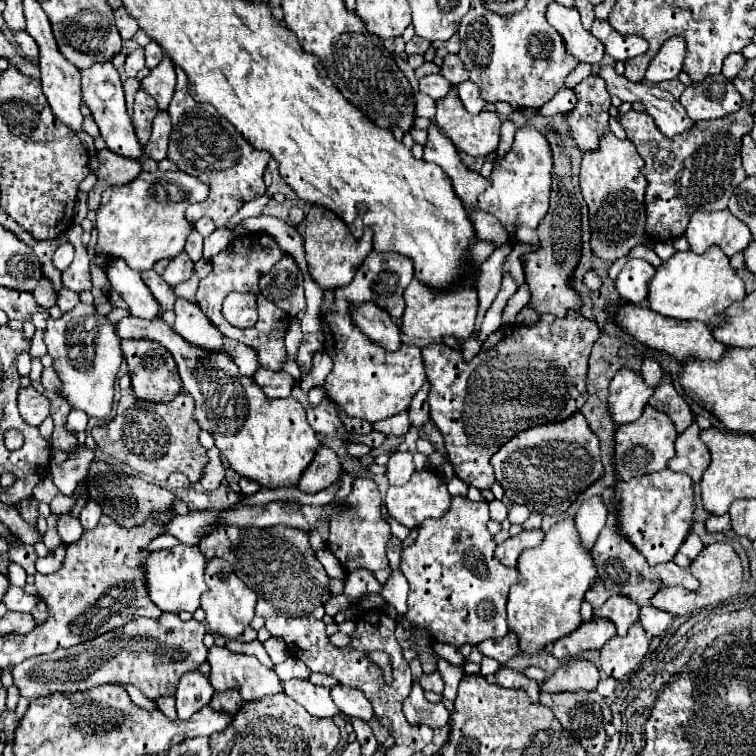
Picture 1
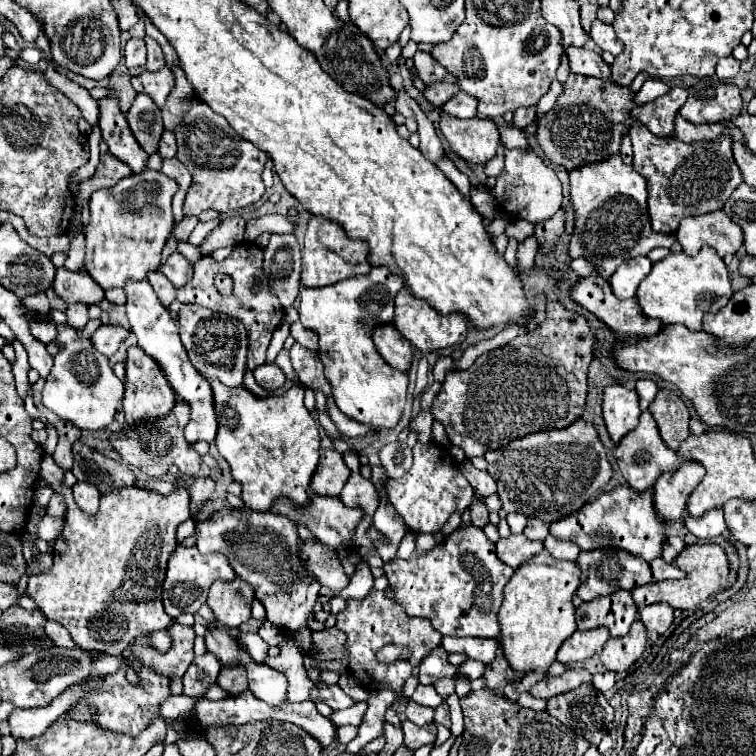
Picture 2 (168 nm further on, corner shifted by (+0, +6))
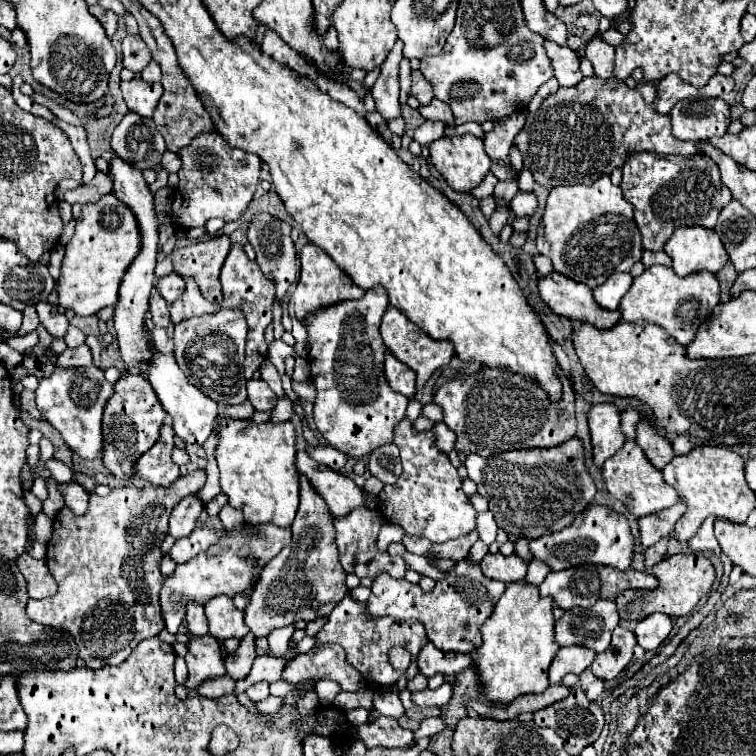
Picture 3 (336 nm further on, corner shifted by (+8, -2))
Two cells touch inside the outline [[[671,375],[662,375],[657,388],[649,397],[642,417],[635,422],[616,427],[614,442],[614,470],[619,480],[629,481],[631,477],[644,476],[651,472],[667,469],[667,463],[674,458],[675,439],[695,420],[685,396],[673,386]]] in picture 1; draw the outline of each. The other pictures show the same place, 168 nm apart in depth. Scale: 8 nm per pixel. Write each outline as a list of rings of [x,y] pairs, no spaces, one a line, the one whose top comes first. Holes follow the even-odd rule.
[[[662,375],[660,383],[649,397],[648,405],[667,414],[677,434],[682,434],[693,425],[695,417],[685,396],[679,393],[673,385],[671,375]]]
[[[647,405],[642,417],[635,422],[616,427],[614,442],[614,470],[619,480],[629,481],[631,477],[644,476],[651,472],[667,469],[667,463],[674,458],[677,431],[664,412]]]

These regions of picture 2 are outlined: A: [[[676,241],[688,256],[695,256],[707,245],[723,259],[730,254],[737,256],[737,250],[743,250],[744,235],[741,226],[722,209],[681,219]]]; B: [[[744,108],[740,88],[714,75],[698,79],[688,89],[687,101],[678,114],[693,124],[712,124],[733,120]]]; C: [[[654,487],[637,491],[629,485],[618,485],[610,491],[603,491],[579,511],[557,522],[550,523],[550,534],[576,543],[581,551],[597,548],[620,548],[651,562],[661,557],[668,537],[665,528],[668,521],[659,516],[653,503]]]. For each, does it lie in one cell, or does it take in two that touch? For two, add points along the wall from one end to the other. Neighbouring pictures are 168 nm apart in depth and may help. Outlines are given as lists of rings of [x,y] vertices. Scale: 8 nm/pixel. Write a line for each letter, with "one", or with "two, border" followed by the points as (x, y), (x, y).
A: one
B: one
C: one

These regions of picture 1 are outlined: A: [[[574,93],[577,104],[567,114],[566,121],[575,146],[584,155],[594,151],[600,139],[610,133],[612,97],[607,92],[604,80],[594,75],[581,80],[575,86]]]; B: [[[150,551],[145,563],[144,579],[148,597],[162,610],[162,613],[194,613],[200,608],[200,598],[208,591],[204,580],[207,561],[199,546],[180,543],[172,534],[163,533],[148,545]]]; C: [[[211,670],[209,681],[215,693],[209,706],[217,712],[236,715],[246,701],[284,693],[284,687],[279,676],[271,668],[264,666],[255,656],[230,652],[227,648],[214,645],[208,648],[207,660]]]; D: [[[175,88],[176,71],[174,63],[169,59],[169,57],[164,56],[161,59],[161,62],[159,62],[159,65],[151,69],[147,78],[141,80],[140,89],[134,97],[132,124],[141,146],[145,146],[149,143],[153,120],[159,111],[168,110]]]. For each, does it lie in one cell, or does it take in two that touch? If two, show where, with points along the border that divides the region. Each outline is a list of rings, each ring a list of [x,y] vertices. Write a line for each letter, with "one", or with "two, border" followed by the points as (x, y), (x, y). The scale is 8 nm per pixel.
A: one
B: two, border (179, 542), (171, 547), (150, 551)
C: two, border (215, 693), (233, 688), (245, 701)
D: two, border (140, 89), (142, 88), (154, 99), (159, 110)

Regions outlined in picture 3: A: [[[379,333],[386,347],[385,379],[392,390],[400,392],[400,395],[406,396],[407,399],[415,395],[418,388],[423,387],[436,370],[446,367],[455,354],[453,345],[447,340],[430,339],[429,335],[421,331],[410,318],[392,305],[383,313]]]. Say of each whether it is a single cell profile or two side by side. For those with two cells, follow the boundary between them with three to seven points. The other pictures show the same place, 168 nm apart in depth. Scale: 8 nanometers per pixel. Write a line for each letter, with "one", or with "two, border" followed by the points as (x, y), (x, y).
A: two, border (386, 351), (388, 350), (414, 373), (417, 388)

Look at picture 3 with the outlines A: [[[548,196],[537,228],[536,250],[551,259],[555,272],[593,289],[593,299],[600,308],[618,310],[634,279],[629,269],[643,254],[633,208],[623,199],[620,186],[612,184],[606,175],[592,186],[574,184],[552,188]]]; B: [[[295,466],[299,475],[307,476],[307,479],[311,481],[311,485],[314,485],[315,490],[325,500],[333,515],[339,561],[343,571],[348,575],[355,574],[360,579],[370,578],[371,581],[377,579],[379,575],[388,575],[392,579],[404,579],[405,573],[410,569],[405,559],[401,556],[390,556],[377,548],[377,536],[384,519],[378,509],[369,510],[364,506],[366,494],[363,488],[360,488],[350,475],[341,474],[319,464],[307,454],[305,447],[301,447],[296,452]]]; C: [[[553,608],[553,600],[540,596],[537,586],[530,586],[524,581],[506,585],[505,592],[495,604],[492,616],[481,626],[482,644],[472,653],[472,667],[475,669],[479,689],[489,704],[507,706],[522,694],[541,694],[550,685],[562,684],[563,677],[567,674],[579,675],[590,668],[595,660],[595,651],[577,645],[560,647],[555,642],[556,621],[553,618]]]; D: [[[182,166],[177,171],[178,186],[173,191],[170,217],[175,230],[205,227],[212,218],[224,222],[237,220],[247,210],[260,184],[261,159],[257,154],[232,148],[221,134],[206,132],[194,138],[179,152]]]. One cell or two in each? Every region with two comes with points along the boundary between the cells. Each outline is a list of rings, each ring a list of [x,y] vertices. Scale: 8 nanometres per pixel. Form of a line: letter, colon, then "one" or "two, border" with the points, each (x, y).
A: two, border (628, 272), (611, 273), (593, 289)
B: two, border (364, 506), (355, 507), (344, 516), (334, 519)
C: two, border (559, 646), (548, 665), (547, 680), (550, 684)
D: one

